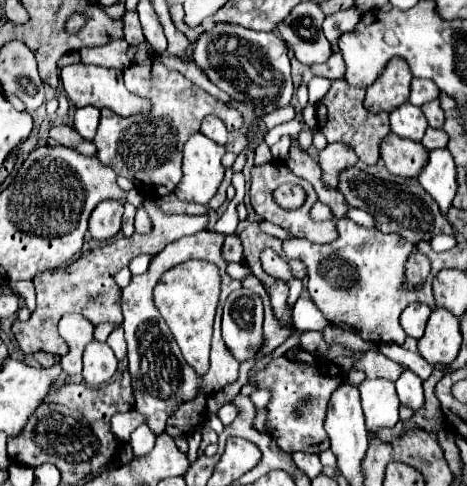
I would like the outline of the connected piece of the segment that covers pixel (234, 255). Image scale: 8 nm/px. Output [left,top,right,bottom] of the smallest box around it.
[221,235,243,261]

